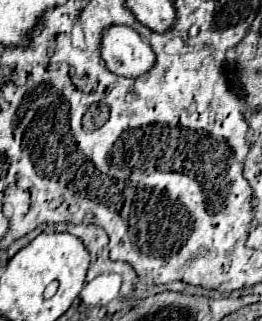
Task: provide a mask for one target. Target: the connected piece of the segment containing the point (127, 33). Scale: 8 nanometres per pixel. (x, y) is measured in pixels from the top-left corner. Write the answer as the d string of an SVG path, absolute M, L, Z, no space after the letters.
M110 26L102 34L102 60L106 68L118 76L138 78L154 66L154 50L128 26Z

